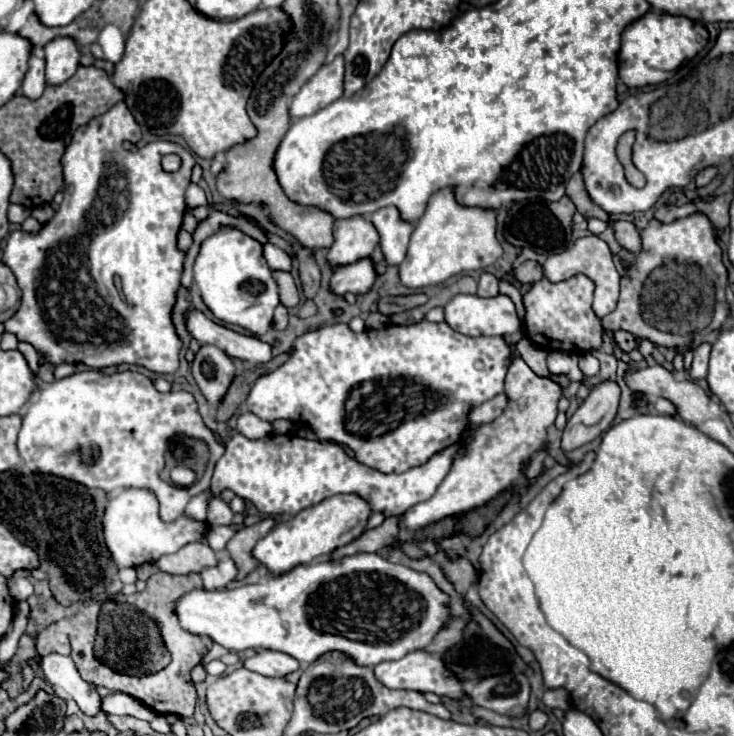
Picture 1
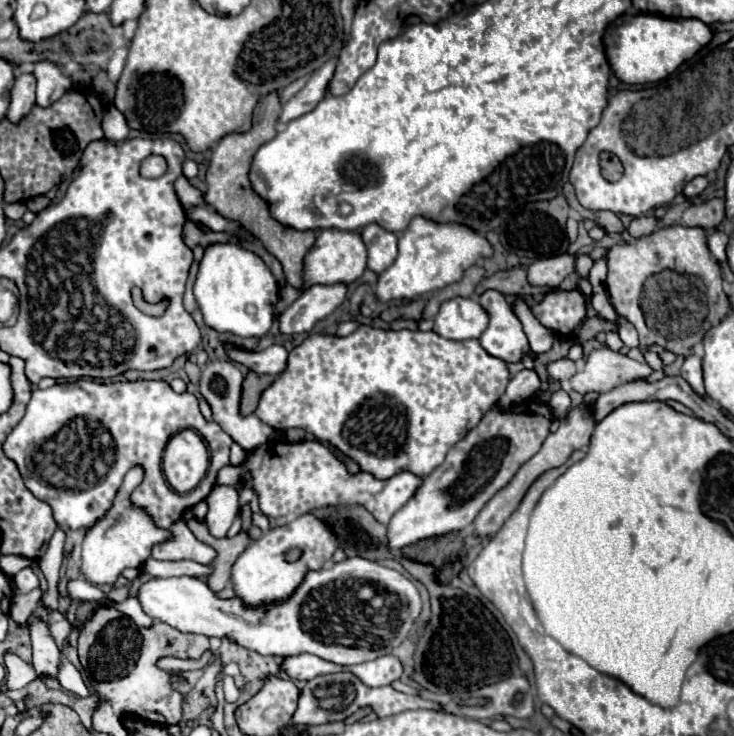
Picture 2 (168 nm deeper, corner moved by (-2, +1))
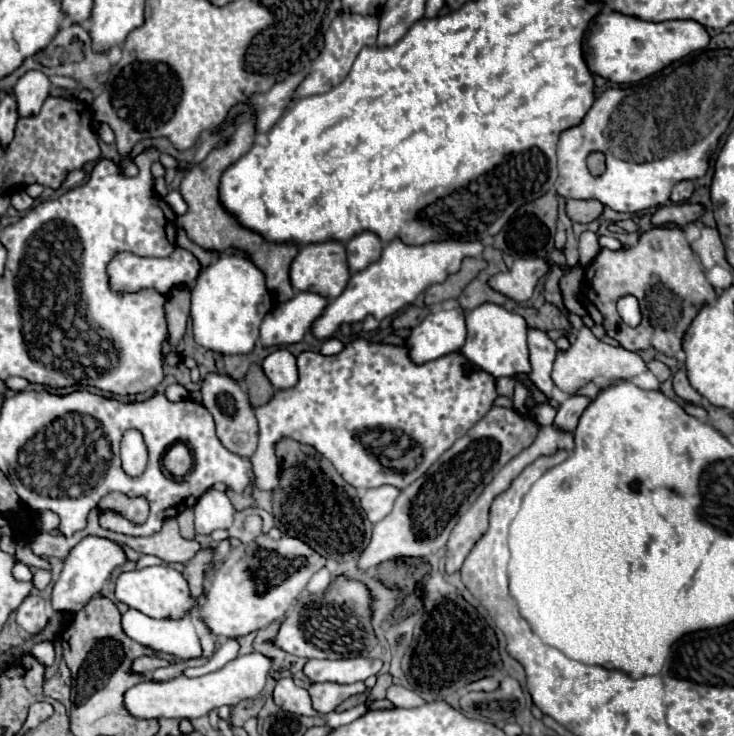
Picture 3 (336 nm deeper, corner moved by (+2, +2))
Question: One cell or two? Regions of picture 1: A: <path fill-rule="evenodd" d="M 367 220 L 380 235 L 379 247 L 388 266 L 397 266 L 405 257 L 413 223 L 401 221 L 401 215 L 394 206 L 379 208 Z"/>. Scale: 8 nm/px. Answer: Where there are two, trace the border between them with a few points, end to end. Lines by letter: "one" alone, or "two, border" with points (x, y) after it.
A: one

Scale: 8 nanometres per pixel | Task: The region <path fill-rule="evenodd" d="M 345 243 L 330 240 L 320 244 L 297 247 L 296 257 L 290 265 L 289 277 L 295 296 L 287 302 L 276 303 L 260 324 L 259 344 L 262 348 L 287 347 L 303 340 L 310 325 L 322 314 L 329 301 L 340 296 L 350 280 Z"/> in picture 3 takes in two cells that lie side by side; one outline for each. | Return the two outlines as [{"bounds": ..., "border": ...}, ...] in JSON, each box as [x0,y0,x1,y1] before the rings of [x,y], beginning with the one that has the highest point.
[{"bounds":[289,240,350,301],"border":[[[330,240],[320,244],[305,244],[297,247],[296,257],[290,265],[289,277],[296,292],[314,292],[328,301],[340,296],[350,280],[345,243]]]},{"bounds":[259,292,328,349],"border":[[[296,292],[291,300],[276,303],[260,324],[259,344],[268,349],[300,342],[328,304],[314,292]]]}]

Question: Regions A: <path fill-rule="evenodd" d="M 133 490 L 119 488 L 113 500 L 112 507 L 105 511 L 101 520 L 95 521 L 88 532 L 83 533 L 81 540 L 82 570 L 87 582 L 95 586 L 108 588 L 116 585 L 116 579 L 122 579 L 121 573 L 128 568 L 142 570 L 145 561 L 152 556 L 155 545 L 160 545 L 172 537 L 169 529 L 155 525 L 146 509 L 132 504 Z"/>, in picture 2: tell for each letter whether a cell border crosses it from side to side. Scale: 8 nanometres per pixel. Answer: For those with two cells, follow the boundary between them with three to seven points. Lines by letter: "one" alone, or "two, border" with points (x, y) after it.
A: one

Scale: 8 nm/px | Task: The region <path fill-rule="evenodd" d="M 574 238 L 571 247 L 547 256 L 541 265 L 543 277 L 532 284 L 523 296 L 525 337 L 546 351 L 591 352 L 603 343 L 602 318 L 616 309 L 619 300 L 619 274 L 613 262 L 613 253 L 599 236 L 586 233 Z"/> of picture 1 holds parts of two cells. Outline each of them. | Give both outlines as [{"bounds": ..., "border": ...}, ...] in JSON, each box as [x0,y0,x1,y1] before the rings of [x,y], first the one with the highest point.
[{"bounds":[541,233,621,319],"border":[[[586,233],[585,235],[586,238],[582,238],[582,235],[574,238],[571,247],[567,250],[547,256],[546,261],[541,265],[541,269],[543,270],[543,278],[552,283],[563,282],[563,280],[568,280],[575,274],[585,274],[588,278],[591,278],[596,285],[592,308],[596,317],[602,319],[616,309],[619,300],[621,275],[614,266],[613,253],[607,243],[592,233]]]},{"bounds":[522,274,604,352],"border":[[[575,274],[563,282],[552,283],[543,278],[531,285],[532,288],[523,296],[525,320],[522,329],[525,337],[546,351],[591,352],[603,343],[604,327],[602,319],[594,314],[593,297],[595,282],[585,274]]]}]

